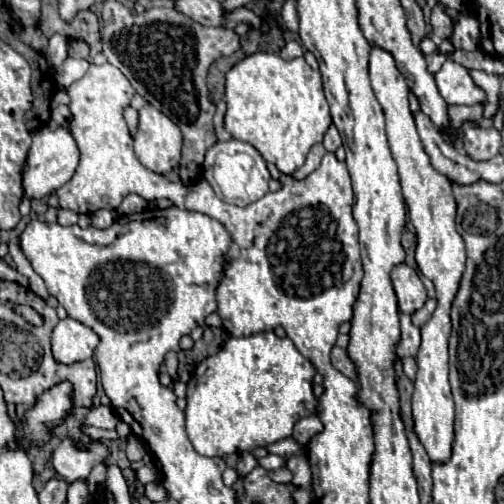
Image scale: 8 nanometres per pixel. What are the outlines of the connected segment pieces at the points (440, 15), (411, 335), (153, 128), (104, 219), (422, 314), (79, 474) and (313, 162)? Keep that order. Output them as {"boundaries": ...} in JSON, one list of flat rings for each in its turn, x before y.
{"boundaries":[[[440,5,432,9,430,25,432,25,432,33,436,39,448,39,452,35,452,19,442,11]],[[400,315,400,317,402,317,402,335,400,335,400,341,396,345,396,355,400,359,404,359,408,355,416,357,418,347,420,347,420,329,410,323,408,315]],[[146,103,138,111,138,131,134,135,134,153,144,167,166,175,180,161,182,133,178,125,160,109]],[[100,209,100,211,96,211,96,213,92,215,92,225,98,227,98,229,106,229,106,227,110,227,114,221,116,221,116,215,114,215,114,211,108,211,108,209]],[[428,299,426,301,426,305,420,309,420,311,416,311,414,315,412,315,412,323,414,325,422,325,422,323,426,323,428,319,430,319,430,315,432,315,432,311,434,311,434,307,436,307,436,301,434,299]],[[90,443,88,451,76,451,74,447,58,447,52,455,52,463,60,477,70,485,74,481,86,481,92,467,108,455,106,445]],[[314,145,314,147,310,149,308,157,306,157,306,163,304,163,298,171,292,173,292,179,302,181,302,179,306,179,312,171,316,171,318,165,320,165,320,161,322,161,322,157,324,157,324,153,326,153,326,149,324,149,322,145]]]}

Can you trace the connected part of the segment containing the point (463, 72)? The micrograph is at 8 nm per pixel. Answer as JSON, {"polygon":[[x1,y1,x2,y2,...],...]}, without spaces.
{"polygon":[[448,59,434,77,448,105,482,105,486,101,484,89,474,83,470,71,452,59]]}

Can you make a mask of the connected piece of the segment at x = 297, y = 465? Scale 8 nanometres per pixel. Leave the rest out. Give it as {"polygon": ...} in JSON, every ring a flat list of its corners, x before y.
{"polygon":[[290,457,286,461,286,467,292,471,294,479,292,479,292,485,306,489,312,493,312,469,308,465,308,459,306,457]]}

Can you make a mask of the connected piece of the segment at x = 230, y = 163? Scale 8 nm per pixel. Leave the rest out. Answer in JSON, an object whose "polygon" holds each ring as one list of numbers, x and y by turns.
{"polygon":[[238,139,218,141,214,147,210,147,202,165,202,174,218,197,240,207,250,205,268,193,270,171,266,169,264,157,250,143]]}

